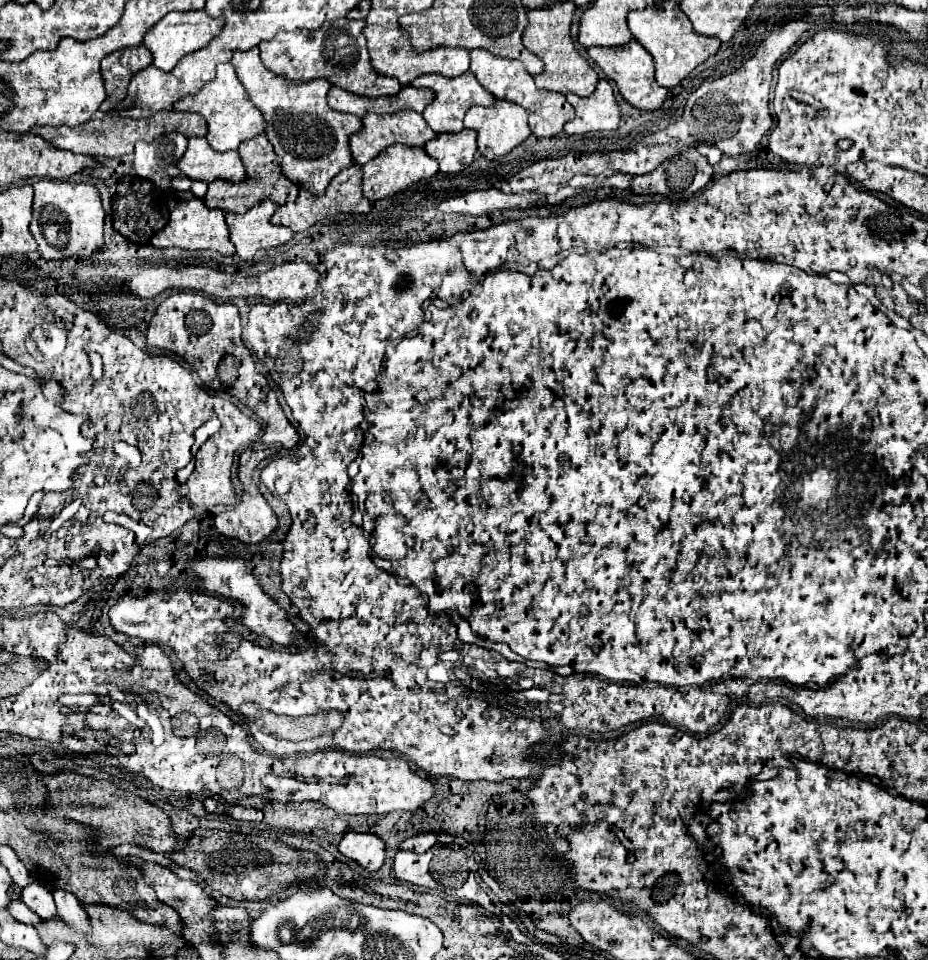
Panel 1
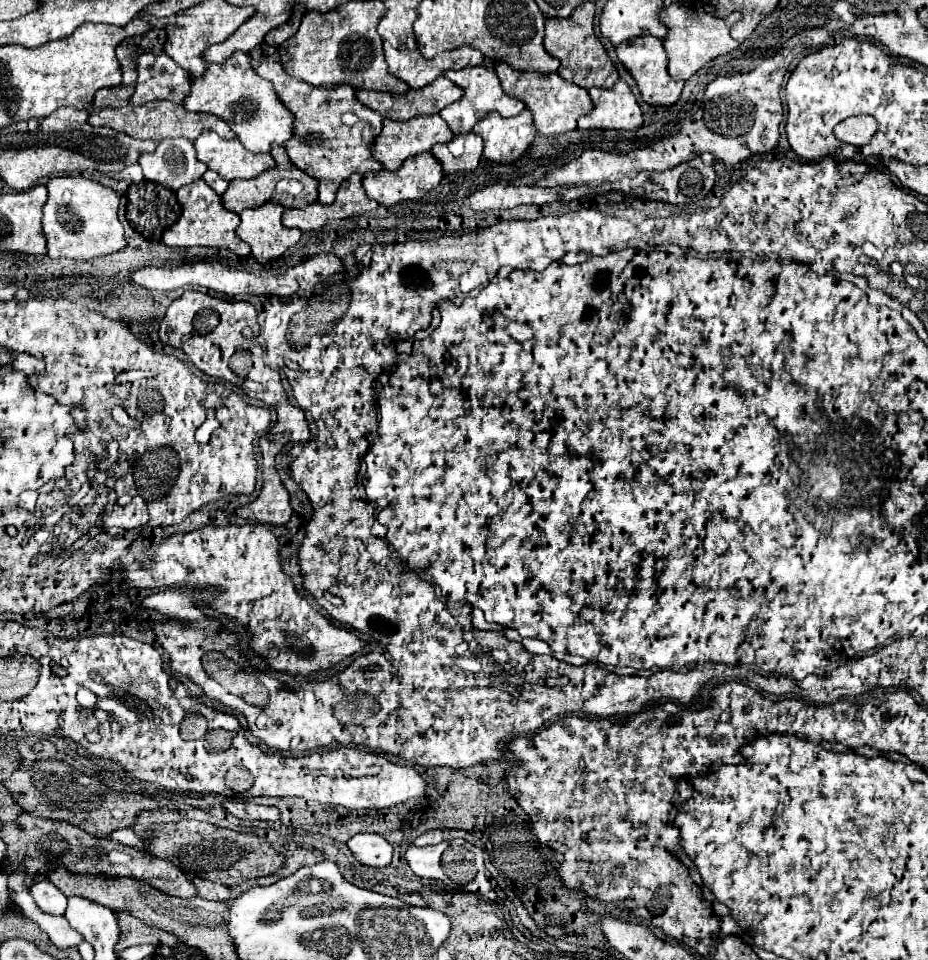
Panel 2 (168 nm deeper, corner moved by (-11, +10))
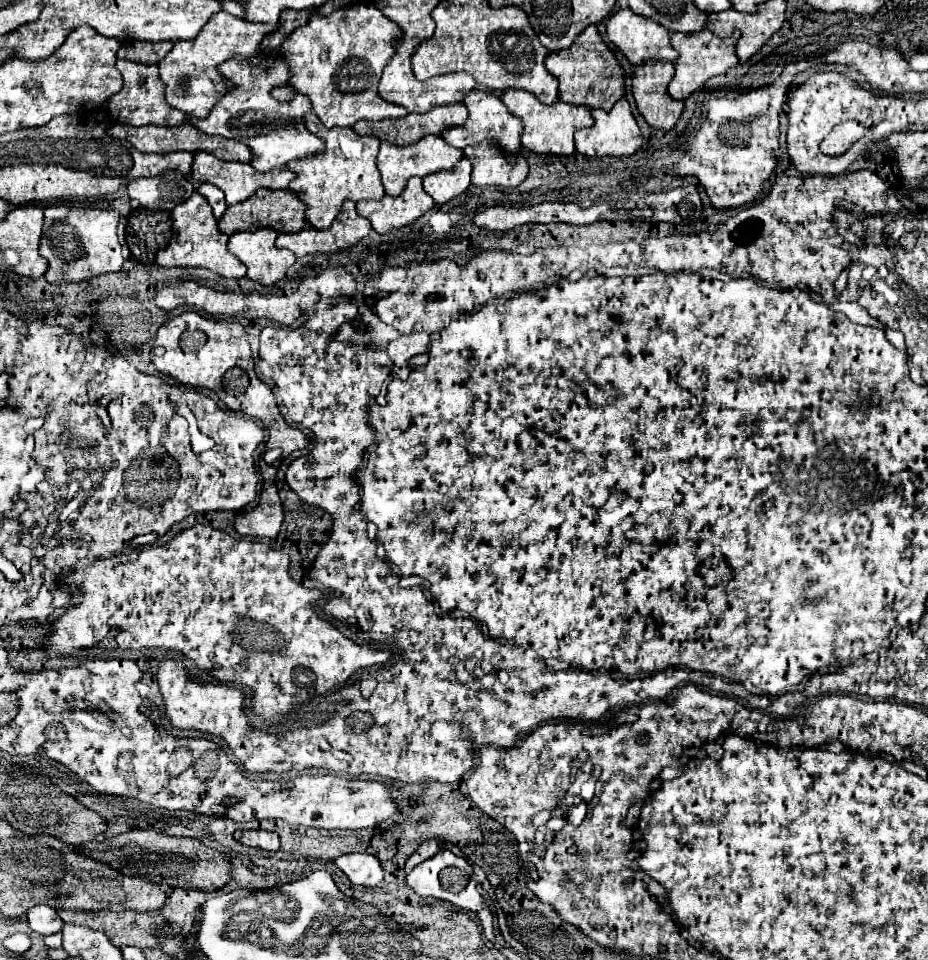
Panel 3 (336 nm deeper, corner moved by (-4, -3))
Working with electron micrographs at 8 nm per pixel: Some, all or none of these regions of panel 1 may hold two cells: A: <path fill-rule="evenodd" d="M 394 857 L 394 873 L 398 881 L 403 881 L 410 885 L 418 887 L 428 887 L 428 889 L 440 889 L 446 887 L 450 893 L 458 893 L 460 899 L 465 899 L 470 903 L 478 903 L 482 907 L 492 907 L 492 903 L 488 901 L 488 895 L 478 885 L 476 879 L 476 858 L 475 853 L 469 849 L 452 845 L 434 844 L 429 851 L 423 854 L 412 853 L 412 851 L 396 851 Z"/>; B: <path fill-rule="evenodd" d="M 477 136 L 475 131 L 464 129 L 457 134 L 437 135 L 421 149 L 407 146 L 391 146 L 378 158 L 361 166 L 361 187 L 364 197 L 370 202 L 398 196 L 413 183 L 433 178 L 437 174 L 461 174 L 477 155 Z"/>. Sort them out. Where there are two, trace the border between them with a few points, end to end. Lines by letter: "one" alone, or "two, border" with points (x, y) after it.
A: one
B: two, border (423, 147), (425, 152), (437, 163), (439, 173)

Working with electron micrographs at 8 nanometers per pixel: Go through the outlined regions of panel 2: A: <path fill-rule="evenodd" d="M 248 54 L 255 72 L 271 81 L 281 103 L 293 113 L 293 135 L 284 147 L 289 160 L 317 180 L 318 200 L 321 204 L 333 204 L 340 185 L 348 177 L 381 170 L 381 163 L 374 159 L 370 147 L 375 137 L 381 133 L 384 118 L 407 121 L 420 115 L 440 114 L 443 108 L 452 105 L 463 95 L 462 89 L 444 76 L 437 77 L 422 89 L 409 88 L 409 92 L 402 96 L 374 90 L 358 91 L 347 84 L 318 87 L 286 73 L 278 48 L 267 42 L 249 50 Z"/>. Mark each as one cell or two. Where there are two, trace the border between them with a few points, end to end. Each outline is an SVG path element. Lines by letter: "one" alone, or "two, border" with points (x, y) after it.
A: two, border (356, 90), (354, 96), (383, 118)

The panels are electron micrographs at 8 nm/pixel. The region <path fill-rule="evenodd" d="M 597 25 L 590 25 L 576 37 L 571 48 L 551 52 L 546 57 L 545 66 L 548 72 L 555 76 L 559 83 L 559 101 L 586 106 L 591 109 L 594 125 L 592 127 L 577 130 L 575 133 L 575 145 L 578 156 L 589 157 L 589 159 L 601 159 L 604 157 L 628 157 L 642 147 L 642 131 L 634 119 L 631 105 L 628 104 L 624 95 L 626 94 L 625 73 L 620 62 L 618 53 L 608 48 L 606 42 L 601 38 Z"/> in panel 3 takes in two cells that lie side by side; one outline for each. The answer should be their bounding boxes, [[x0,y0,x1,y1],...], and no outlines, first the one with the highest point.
[[545,25,626,112],[574,97,643,159]]

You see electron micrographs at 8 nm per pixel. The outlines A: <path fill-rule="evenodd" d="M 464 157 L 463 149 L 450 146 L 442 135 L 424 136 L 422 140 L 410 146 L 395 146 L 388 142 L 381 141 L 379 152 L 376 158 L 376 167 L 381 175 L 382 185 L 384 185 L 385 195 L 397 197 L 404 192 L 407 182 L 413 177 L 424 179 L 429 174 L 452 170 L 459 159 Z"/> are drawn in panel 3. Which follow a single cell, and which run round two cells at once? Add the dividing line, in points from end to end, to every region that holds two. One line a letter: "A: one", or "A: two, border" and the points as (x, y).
A: one

